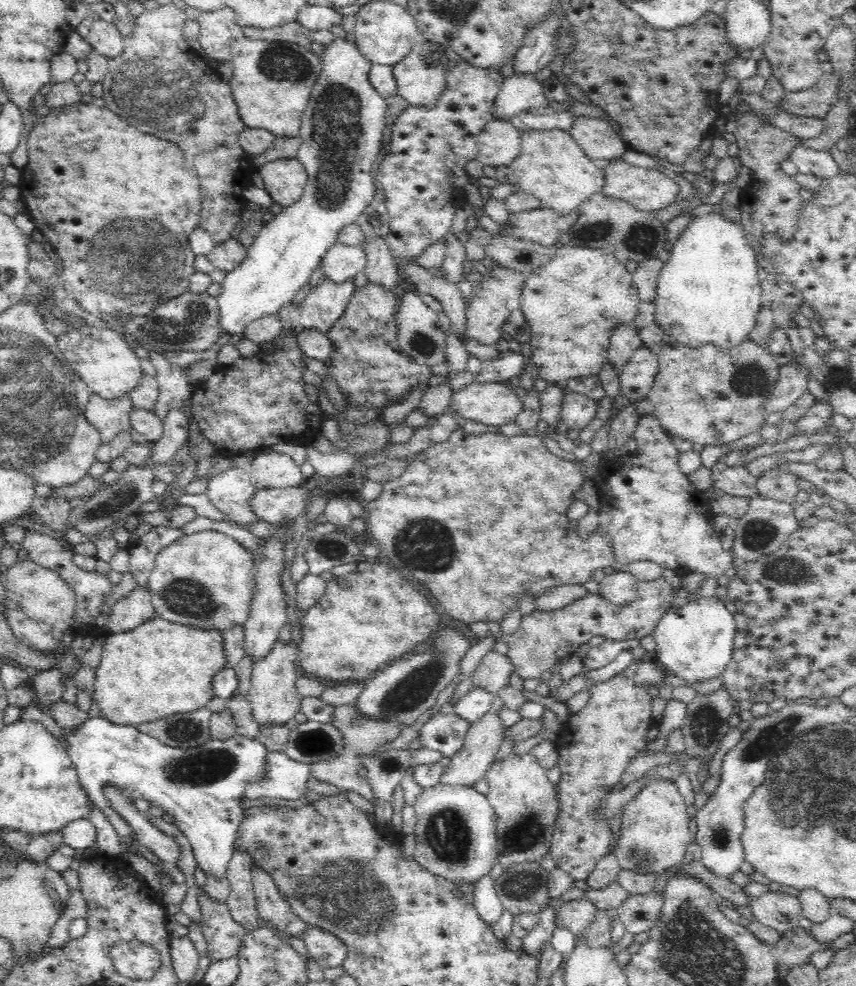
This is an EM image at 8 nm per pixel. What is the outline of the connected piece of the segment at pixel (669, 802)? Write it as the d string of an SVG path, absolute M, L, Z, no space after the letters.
M662 774L646 775L642 786L634 794L634 798L626 802L620 815L622 815L623 823L621 824L620 838L614 855L619 860L621 868L661 874L671 866L680 863L684 858L686 846L692 842L688 830L692 817L688 814L686 802L674 779Z

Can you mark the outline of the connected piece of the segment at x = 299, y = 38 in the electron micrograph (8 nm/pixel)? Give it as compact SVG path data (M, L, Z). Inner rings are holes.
M295 20L270 28L243 27L243 31L248 38L284 41L309 48L313 42L312 31L305 26L299 25Z

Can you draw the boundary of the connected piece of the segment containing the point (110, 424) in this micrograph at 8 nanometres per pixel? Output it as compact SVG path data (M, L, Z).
M92 394L86 408L86 417L90 423L102 432L102 443L114 439L120 432L131 428L130 412L134 409L128 394L114 399L102 398Z

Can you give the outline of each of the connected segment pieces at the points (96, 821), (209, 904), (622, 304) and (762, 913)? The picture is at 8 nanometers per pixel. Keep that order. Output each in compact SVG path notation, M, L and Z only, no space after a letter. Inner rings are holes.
M90 800L90 814L88 818L97 830L97 848L99 855L108 855L111 859L119 859L125 852L124 845L120 842L119 834L115 826L110 822L108 816L100 811Z
M200 893L199 896L202 910L196 923L200 925L208 945L210 963L237 958L247 931L234 921L227 904L215 902L207 894Z
M572 244L561 246L548 262L532 270L529 280L526 281L522 300L520 309L531 326L530 344L538 377L548 383L558 382L560 385L568 378L599 372L608 360L609 340L614 324L633 322L640 304L634 279L626 269L625 263L603 248Z
M781 891L754 898L750 908L760 923L781 934L799 926L800 920L805 918L799 898Z

